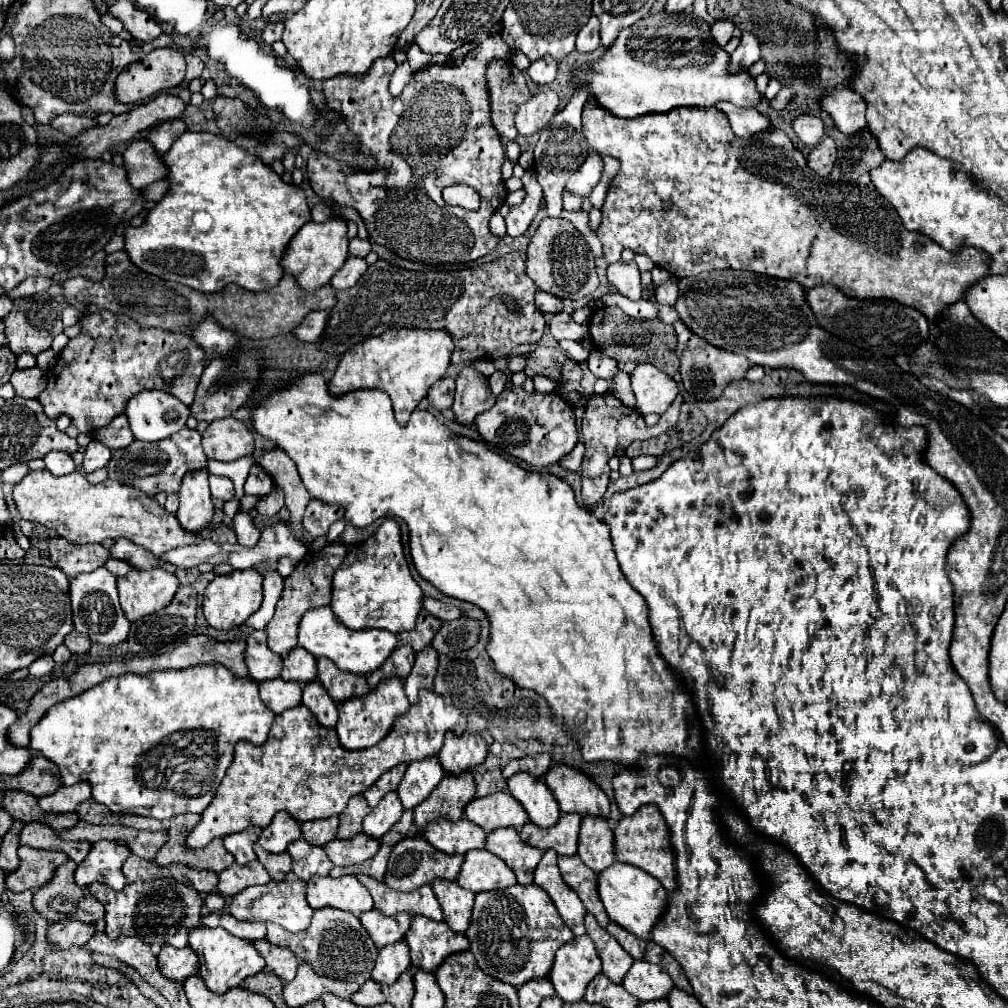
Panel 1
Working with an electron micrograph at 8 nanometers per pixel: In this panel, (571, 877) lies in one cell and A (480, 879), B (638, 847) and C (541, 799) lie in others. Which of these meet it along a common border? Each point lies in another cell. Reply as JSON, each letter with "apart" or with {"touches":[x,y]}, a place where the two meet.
{"A":"apart","B":"apart","C":"apart"}

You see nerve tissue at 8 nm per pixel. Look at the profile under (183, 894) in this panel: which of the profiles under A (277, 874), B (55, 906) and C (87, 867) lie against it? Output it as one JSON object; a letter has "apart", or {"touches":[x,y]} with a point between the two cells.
{"A":"apart","B":{"touches":[99,902]},"C":{"touches":[108,885]}}

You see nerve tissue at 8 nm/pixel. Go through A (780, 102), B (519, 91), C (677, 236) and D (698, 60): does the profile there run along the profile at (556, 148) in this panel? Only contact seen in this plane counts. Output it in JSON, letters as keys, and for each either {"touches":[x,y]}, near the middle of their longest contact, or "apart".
{"A":"apart","B":"apart","C":{"touches":[581,125]},"D":{"touches":[580,89]}}

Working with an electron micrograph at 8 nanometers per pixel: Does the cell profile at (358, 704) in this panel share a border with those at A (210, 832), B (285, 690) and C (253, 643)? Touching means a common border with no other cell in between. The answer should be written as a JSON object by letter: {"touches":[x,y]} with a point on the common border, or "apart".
{"A":{"touches":[369,746]},"B":"apart","C":"apart"}

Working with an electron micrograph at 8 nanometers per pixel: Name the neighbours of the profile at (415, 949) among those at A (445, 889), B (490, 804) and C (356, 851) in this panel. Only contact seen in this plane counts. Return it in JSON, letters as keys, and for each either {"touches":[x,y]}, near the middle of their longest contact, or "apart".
{"A":{"touches":[452,928]},"B":"apart","C":"apart"}

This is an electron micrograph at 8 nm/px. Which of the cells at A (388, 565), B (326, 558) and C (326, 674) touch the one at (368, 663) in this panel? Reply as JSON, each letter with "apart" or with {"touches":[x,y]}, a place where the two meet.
{"A":{"touches":[359,629]},"B":{"touches":[302,617]},"C":{"touches":[340,668]}}

